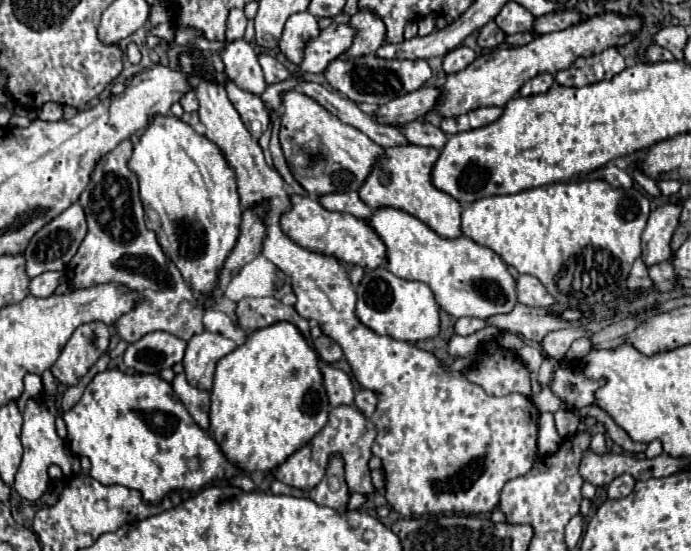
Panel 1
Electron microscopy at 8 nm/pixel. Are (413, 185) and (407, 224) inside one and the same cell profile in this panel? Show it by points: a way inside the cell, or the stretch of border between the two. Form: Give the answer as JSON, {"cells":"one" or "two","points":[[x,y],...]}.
{"cells":"two","points":[[382,207],[402,209],[402,211],[406,211],[406,213],[410,213],[410,215],[414,215],[414,217],[426,223],[434,231]]}

